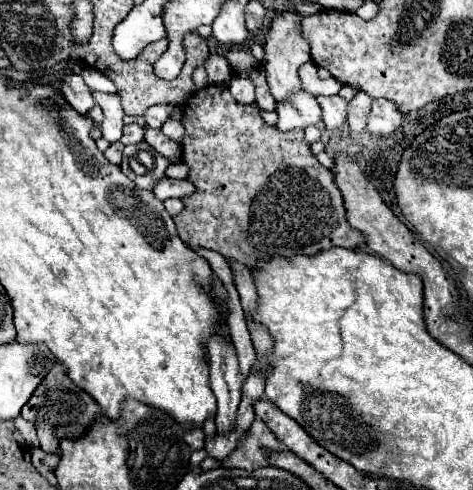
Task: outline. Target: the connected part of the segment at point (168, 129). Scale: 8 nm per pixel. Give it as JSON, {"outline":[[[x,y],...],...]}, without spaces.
{"outline":[[[167,119],[165,125],[161,127],[161,131],[163,131],[165,137],[169,137],[169,139],[173,139],[173,141],[177,141],[177,143],[181,143],[181,139],[183,139],[183,135],[185,135],[183,125],[181,125],[179,121],[175,121],[175,119]]]}

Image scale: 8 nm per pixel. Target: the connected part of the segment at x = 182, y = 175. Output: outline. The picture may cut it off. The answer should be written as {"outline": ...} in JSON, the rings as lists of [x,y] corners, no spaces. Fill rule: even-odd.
{"outline":[[[172,163],[165,172],[166,176],[173,179],[186,179],[188,167],[184,163]]]}

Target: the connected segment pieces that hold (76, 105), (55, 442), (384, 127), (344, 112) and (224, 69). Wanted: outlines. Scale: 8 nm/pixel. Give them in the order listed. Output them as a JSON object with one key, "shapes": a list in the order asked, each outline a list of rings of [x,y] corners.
{"shapes":[[[[69,73],[63,77],[63,85],[61,85],[63,97],[65,101],[79,113],[79,115],[87,115],[97,103],[93,99],[91,89],[87,87],[87,83],[83,81],[81,75],[77,73]]],[[[55,363],[47,377],[39,383],[39,387],[33,391],[31,399],[25,403],[21,411],[23,419],[31,419],[37,429],[37,437],[41,443],[41,449],[45,453],[57,453],[61,439],[79,439],[89,433],[93,423],[103,417],[99,403],[83,389],[79,389],[65,373],[65,367],[61,363]]],[[[375,99],[367,117],[365,131],[373,135],[391,135],[403,123],[403,113],[389,99]]],[[[333,95],[333,97],[317,97],[321,109],[323,109],[323,123],[327,129],[339,129],[347,125],[349,115],[349,101]]],[[[211,55],[205,65],[203,65],[205,73],[207,73],[207,83],[215,83],[215,85],[229,85],[233,73],[231,73],[231,67],[229,67],[229,61],[221,55]]]]}

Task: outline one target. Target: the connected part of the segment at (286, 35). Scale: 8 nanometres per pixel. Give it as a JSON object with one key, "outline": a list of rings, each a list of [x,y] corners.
{"outline":[[[287,11],[281,15],[275,15],[269,33],[265,35],[265,71],[267,71],[267,83],[271,89],[271,95],[275,97],[277,103],[287,103],[291,99],[291,95],[299,93],[301,87],[301,79],[299,79],[299,67],[303,63],[307,63],[309,57],[309,47],[307,41],[303,41],[299,37],[299,23],[301,23],[301,15],[295,11]]]}

